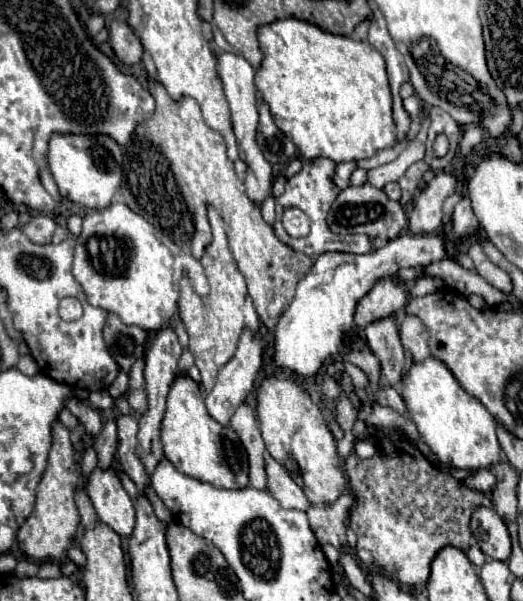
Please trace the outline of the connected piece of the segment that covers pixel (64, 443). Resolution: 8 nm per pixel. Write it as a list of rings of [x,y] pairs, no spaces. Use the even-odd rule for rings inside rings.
[[[52,423],[52,449],[48,453],[46,471],[36,487],[36,505],[28,519],[18,529],[18,543],[20,549],[34,561],[48,561],[48,559],[62,559],[66,557],[66,549],[74,541],[74,533],[80,521],[78,509],[74,505],[74,489],[78,483],[78,473],[74,467],[74,451],[70,443],[70,431],[60,423]]]

